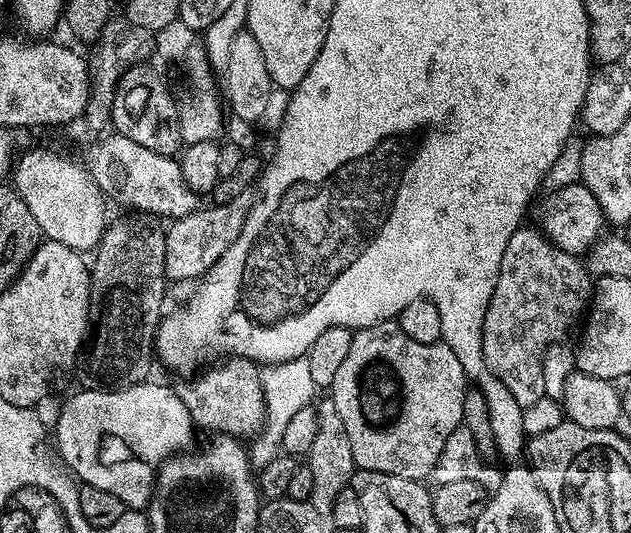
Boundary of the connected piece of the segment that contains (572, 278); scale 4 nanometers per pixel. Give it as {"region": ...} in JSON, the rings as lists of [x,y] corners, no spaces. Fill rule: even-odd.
{"region":[[[523,225],[508,240],[508,248],[504,248],[504,256],[500,260],[496,288],[484,316],[484,360],[490,371],[508,388],[508,392],[516,396],[516,404],[523,408],[546,397],[542,367],[544,352],[552,344],[565,339],[562,337],[573,328],[578,317],[578,321],[583,317],[592,298],[592,278],[585,265],[575,255],[564,252],[550,241],[541,229],[531,226]]]}

